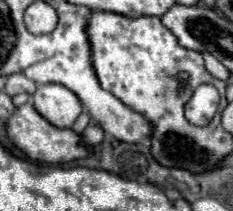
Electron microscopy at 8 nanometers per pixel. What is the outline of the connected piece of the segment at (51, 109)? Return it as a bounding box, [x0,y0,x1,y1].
[32,83,82,129]

